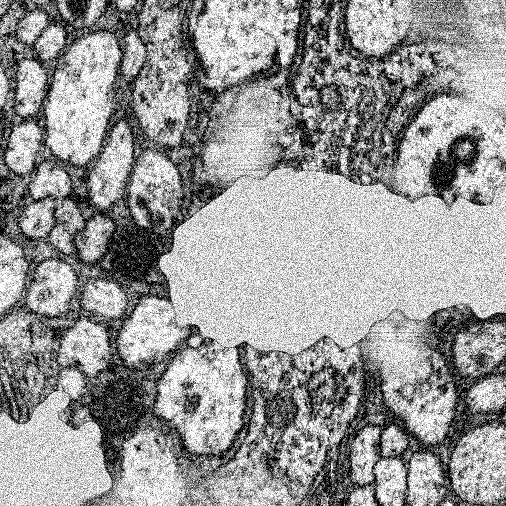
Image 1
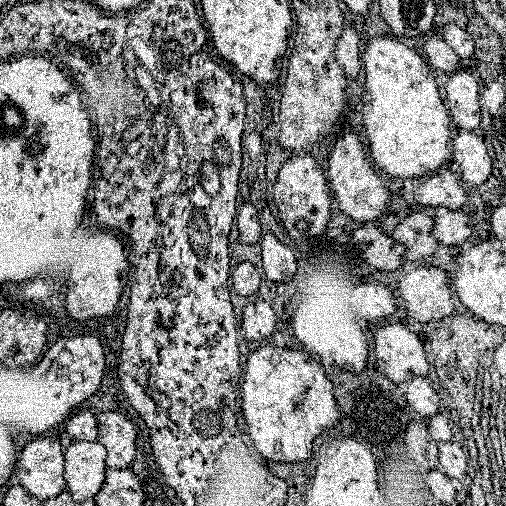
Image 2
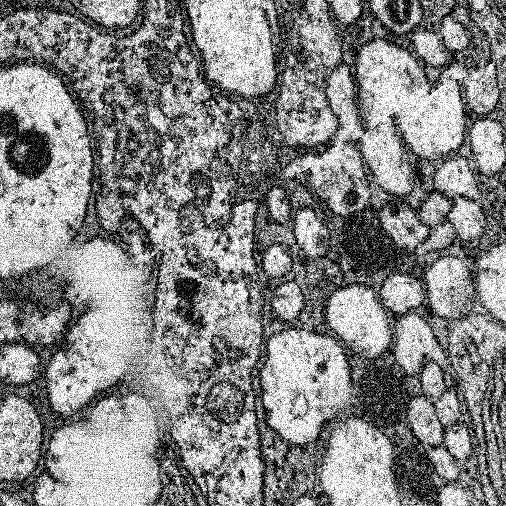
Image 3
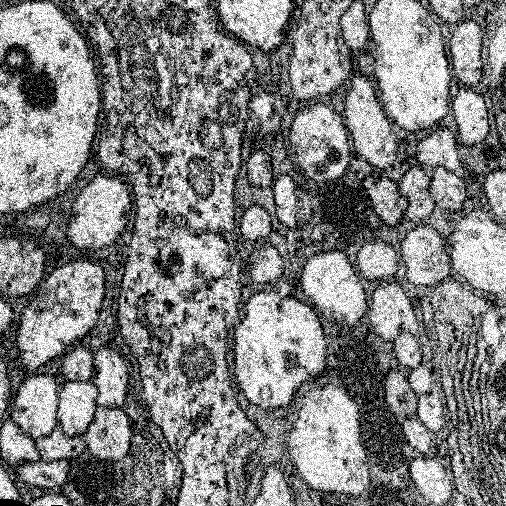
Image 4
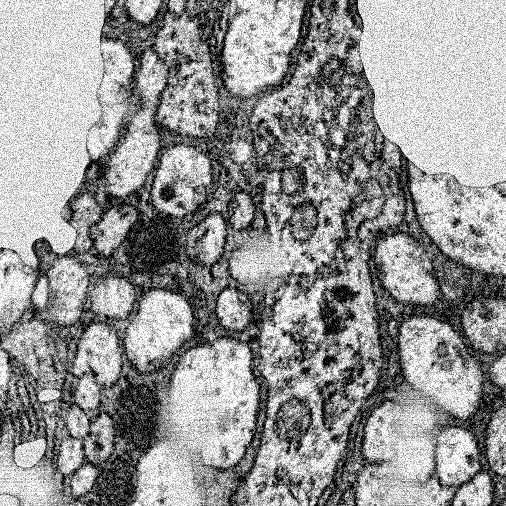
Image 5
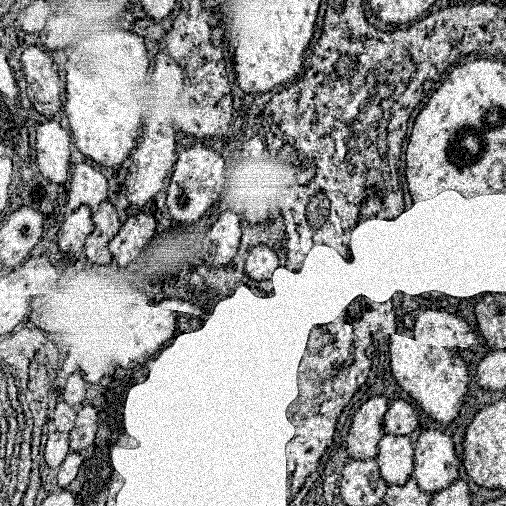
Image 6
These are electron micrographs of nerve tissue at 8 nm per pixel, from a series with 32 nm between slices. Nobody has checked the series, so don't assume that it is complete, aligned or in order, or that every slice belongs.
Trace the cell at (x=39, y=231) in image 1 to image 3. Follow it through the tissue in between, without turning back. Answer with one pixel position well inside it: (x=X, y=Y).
(x=467, y=215)

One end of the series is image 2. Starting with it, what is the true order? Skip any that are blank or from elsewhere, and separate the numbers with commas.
2, 1, 4, 5, 6, 3

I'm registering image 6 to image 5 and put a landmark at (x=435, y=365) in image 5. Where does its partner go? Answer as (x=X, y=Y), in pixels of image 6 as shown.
(x=423, y=362)

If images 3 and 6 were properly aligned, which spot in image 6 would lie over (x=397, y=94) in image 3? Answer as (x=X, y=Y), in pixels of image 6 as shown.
(x=103, y=82)

